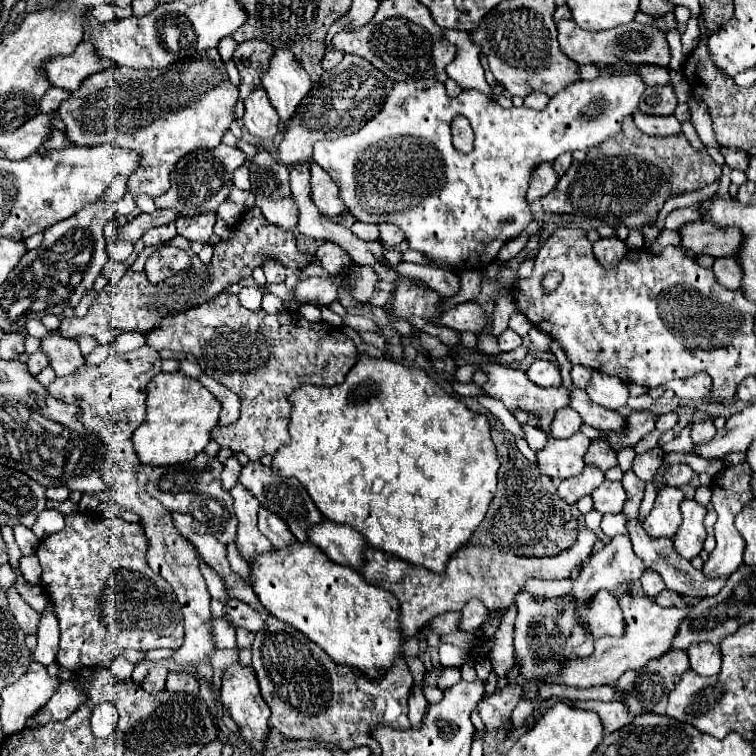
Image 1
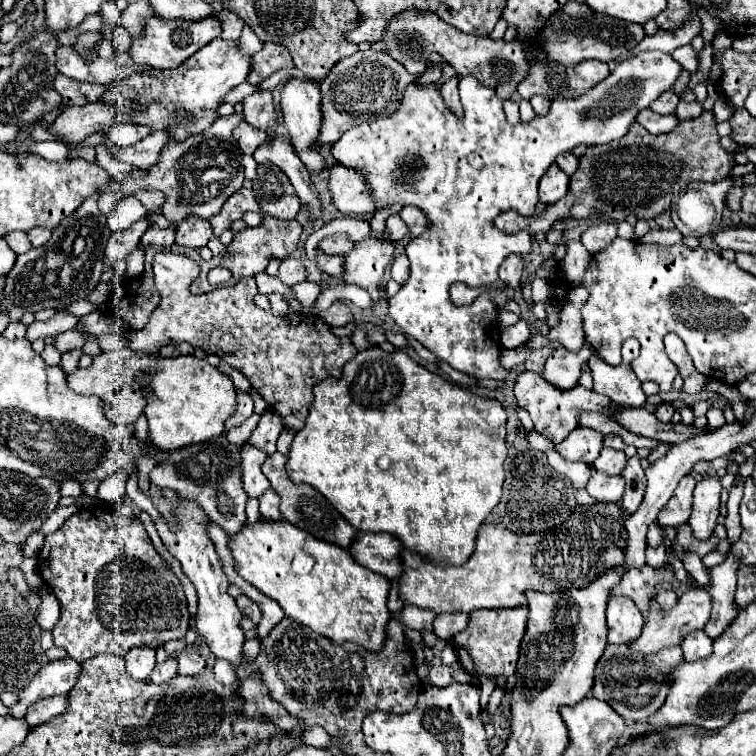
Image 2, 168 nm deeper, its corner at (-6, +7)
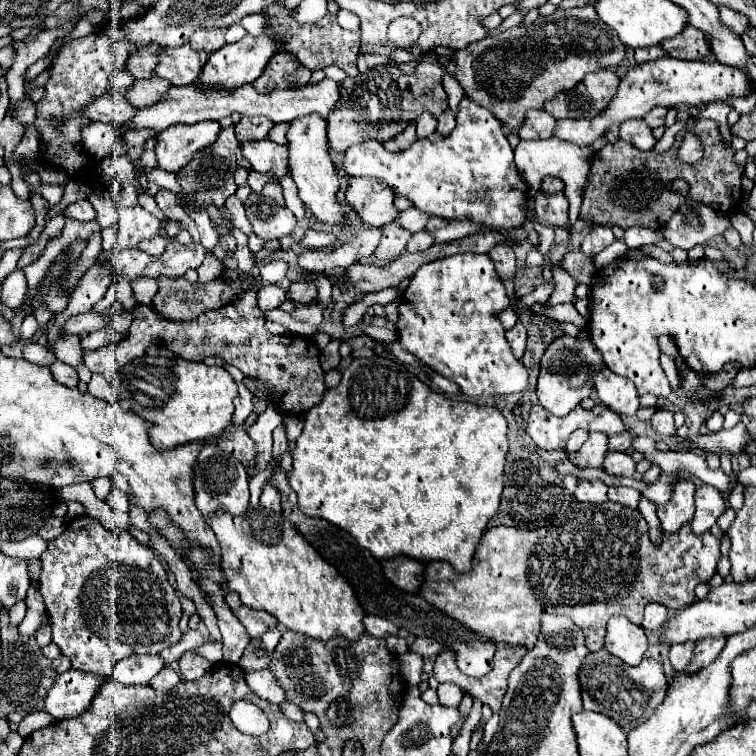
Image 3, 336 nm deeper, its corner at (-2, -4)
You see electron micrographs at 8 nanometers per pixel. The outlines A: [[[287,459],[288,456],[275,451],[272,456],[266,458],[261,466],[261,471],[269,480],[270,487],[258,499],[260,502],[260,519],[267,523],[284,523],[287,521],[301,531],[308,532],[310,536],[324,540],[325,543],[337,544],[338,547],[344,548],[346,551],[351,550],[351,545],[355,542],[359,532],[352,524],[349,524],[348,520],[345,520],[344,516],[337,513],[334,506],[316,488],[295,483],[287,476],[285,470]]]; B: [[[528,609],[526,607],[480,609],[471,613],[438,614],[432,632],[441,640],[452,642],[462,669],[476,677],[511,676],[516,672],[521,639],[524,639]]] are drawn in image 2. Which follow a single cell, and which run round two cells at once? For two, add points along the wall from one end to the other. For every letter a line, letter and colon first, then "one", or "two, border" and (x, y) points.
A: two, border (270, 486), (278, 496), (279, 510), (284, 520)
B: two, border (470, 613), (468, 623), (450, 640)

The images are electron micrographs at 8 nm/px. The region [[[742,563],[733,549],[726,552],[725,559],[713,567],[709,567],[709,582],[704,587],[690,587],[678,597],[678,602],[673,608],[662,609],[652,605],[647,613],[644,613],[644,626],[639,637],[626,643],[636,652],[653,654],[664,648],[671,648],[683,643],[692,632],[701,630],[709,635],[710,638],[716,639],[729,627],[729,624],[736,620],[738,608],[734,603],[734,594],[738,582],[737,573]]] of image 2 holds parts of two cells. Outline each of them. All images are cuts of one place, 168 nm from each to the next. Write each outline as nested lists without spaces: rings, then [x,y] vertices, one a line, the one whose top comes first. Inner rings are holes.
[[[729,549],[720,564],[708,568],[709,582],[704,588],[710,594],[712,607],[703,631],[710,638],[721,636],[737,618],[738,608],[734,603],[734,594],[741,565],[738,555],[733,549]]]
[[[698,585],[687,588],[678,597],[678,602],[673,608],[662,609],[661,607],[652,605],[649,611],[643,614],[644,626],[640,636],[633,640],[632,643],[626,643],[626,646],[632,650],[636,650],[636,652],[648,655],[657,653],[664,648],[681,645],[686,636],[705,627],[710,617],[711,607],[710,594],[707,593],[704,587]]]

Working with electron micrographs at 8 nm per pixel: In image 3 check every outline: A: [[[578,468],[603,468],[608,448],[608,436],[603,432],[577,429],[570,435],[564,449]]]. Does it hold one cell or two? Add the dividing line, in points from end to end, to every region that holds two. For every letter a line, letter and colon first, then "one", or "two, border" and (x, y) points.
A: two, border (588, 432), (587, 437), (579, 448), (569, 454)

